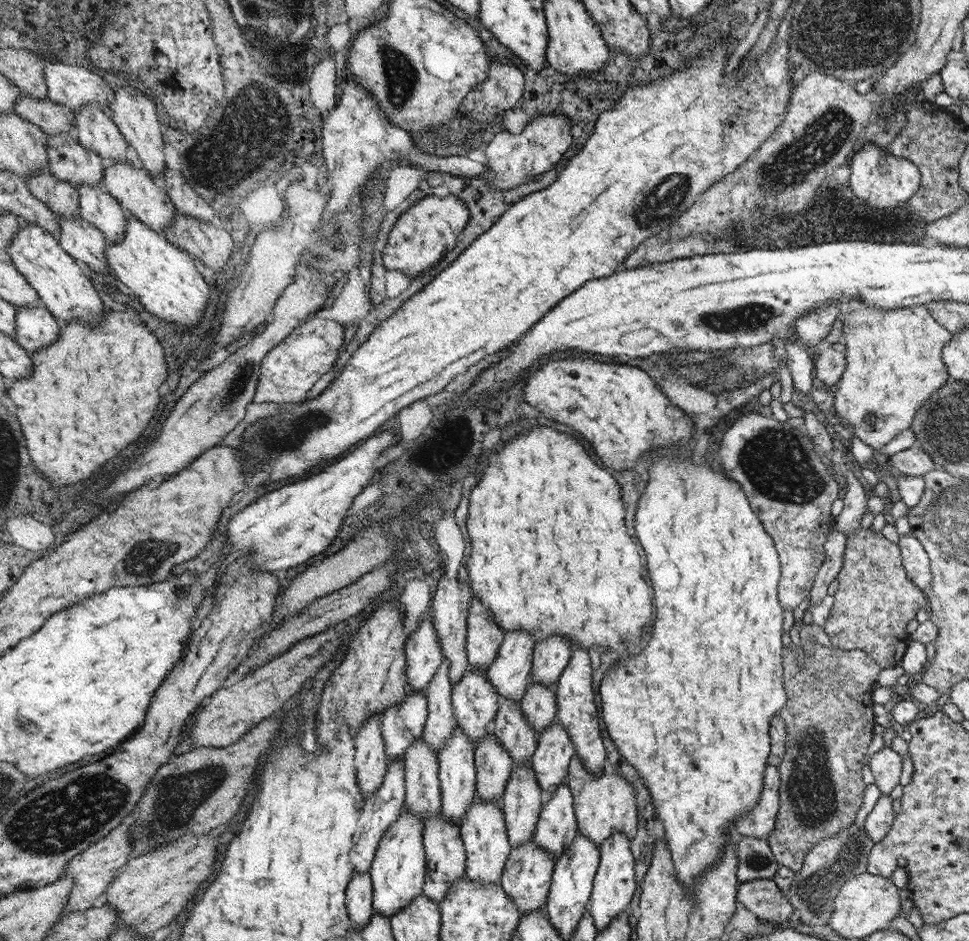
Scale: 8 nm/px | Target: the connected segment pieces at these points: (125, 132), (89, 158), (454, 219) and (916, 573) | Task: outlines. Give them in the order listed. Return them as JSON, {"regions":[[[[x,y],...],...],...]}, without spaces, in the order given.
{"regions":[[[[123,86],[123,88],[115,90],[115,98],[109,106],[109,118],[113,120],[115,128],[119,130],[123,142],[135,150],[141,166],[149,174],[153,174],[153,178],[161,176],[163,166],[165,166],[163,164],[163,140],[161,140],[161,130],[159,130],[157,116],[159,114],[155,114],[155,106],[143,94],[139,94],[135,88]]],[[[57,134],[45,138],[45,150],[49,156],[47,170],[69,186],[99,186],[103,184],[105,160],[93,150],[79,146],[71,134]]],[[[427,194],[415,206],[405,210],[393,224],[383,248],[383,266],[387,270],[399,270],[411,280],[425,274],[435,264],[439,264],[439,260],[445,260],[445,254],[455,246],[465,226],[469,224],[469,218],[469,208],[459,196],[449,194],[447,198],[437,198]]],[[[899,536],[897,546],[901,552],[901,562],[909,576],[909,582],[917,586],[917,590],[927,594],[933,576],[931,576],[931,560],[923,544],[913,536]]]]}

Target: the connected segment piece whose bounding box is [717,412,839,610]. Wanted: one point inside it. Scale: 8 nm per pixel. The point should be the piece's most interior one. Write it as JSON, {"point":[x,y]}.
{"point":[779,468]}

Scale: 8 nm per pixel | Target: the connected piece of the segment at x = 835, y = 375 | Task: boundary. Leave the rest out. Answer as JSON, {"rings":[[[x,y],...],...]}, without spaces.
{"rings":[[[831,342],[829,346],[819,348],[817,356],[813,358],[813,376],[825,386],[835,386],[845,370],[845,350],[847,348],[843,342]]]}

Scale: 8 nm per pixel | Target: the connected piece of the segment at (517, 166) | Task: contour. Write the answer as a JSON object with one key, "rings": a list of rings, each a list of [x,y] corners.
{"rings":[[[549,108],[555,110],[555,114],[547,114],[547,116],[537,116],[533,120],[529,120],[525,124],[525,128],[519,134],[509,134],[509,132],[501,132],[495,134],[489,140],[489,146],[485,146],[485,166],[487,172],[483,178],[487,178],[489,188],[493,186],[495,190],[509,190],[509,188],[517,188],[523,186],[527,182],[531,182],[533,178],[537,178],[539,174],[549,172],[551,168],[555,168],[555,164],[561,160],[561,154],[569,148],[571,140],[571,124],[565,116],[561,116],[561,108]]]}

